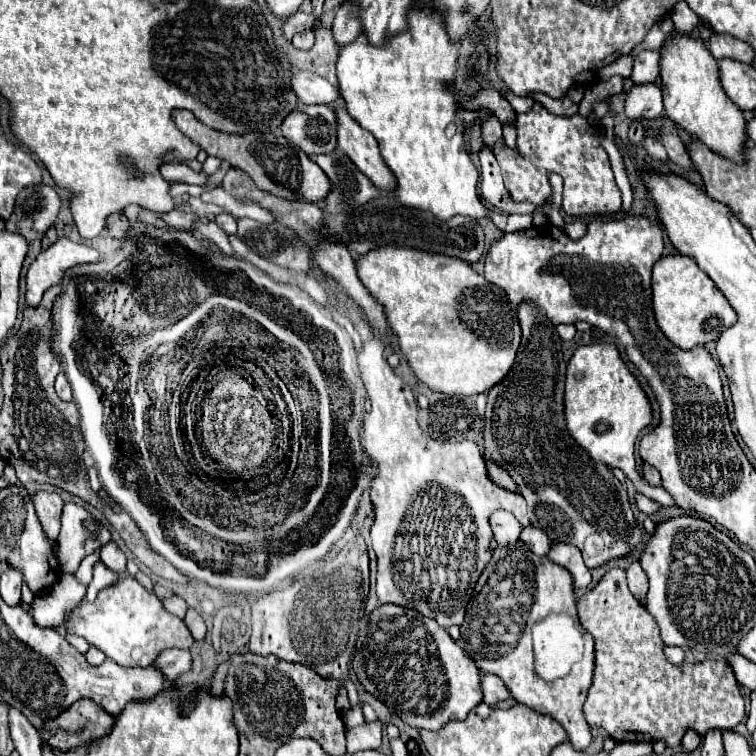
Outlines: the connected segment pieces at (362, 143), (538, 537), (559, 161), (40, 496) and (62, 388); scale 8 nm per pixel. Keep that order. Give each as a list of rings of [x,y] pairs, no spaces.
[[[335,106],[333,110],[337,114],[337,148],[347,154],[377,188],[389,190],[389,186],[393,186],[393,174],[389,174],[385,162],[381,162],[375,138],[367,130],[361,130],[359,122],[353,120],[343,106]]]
[[[527,526],[519,536],[519,544],[527,546],[527,550],[537,556],[545,556],[549,552],[549,546],[553,544],[553,540],[547,538],[545,534],[541,534],[541,530],[537,530],[535,526]]]
[[[535,102],[525,114],[517,114],[517,148],[509,148],[505,140],[493,144],[493,154],[501,166],[505,188],[515,202],[531,202],[537,208],[551,198],[549,174],[557,172],[565,180],[563,210],[569,216],[603,216],[621,210],[621,190],[615,184],[613,170],[605,148],[599,144],[601,130],[589,124],[581,114],[557,116],[543,104]]]
[[[39,490],[33,496],[33,504],[39,516],[39,522],[43,526],[43,532],[47,534],[49,540],[55,540],[59,534],[61,526],[61,512],[63,512],[63,500],[57,492],[49,490]]]
[[[61,372],[57,378],[55,378],[55,390],[57,390],[57,396],[65,402],[71,400],[71,388],[69,388],[69,382],[65,378],[65,374]]]

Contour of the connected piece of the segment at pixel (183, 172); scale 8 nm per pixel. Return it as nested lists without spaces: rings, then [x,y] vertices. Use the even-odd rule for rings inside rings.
[[[161,164],[159,166],[159,174],[169,184],[177,184],[177,182],[183,182],[183,184],[205,184],[207,182],[207,174],[193,172],[185,164]]]

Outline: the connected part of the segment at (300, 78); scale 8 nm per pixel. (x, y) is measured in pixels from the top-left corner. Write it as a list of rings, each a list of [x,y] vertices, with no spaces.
[[[295,70],[291,74],[291,90],[295,92],[301,104],[327,104],[329,106],[339,96],[337,86],[329,84],[325,78],[317,74],[301,72],[301,70]]]

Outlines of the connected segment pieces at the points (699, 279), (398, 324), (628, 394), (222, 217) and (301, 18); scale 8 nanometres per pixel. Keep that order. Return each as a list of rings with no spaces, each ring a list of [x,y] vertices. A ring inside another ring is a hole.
[[[681,254],[663,256],[655,262],[651,290],[655,322],[665,338],[681,350],[691,350],[695,346],[715,342],[721,332],[737,320],[735,310],[721,294],[721,290],[717,290],[713,280],[705,272],[701,272],[691,258],[685,258]]]
[[[381,246],[359,256],[357,274],[363,286],[383,306],[387,324],[399,340],[399,348],[415,376],[431,390],[443,394],[475,396],[493,388],[513,366],[515,354],[521,342],[521,328],[517,312],[511,308],[507,294],[481,274],[477,274],[467,262],[446,254],[433,254],[405,246]]]
[[[591,344],[575,350],[567,364],[563,400],[567,432],[595,462],[601,462],[607,468],[621,468],[637,492],[664,506],[675,505],[663,487],[650,486],[635,468],[635,440],[641,428],[651,422],[651,404],[613,344]]]
[[[219,214],[217,218],[215,218],[215,222],[227,232],[227,234],[235,234],[237,232],[237,220],[231,216],[231,214]]]
[[[295,13],[284,24],[284,36],[287,42],[292,40],[292,37],[297,32],[303,32],[312,27],[315,16],[307,13]]]

